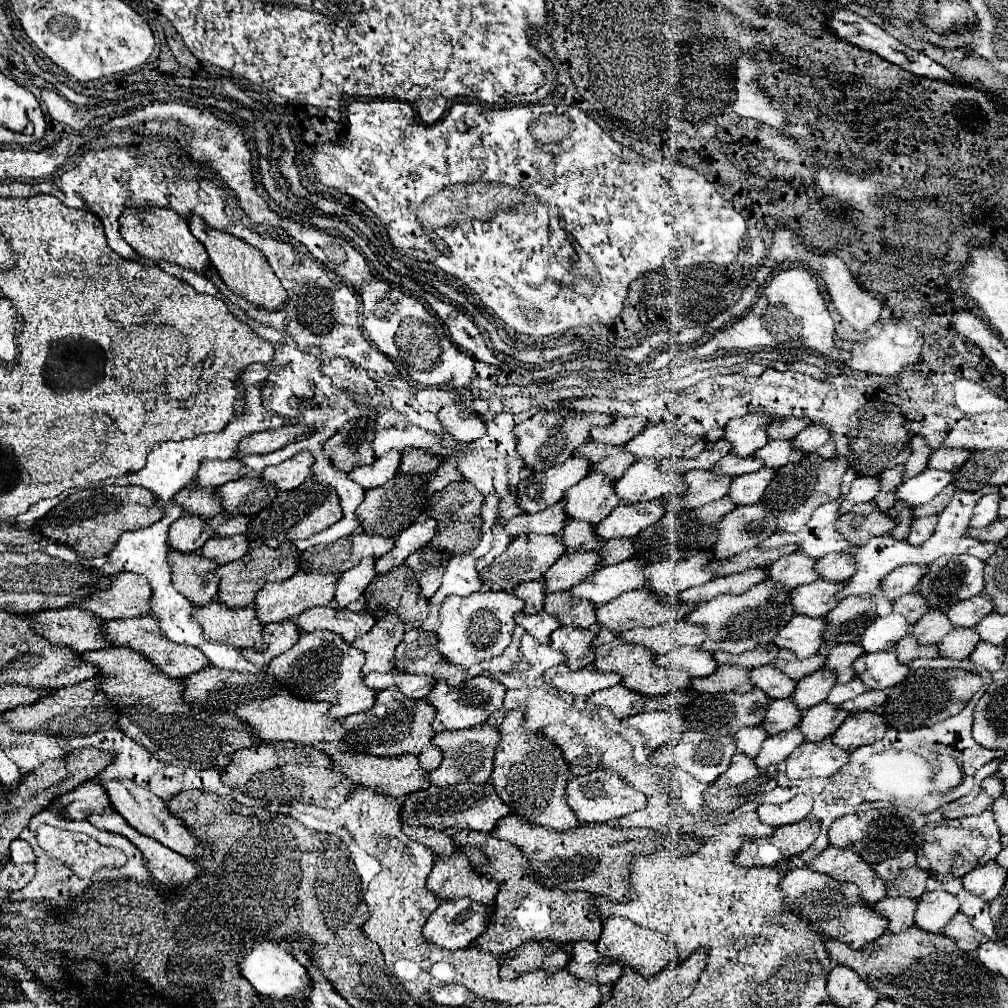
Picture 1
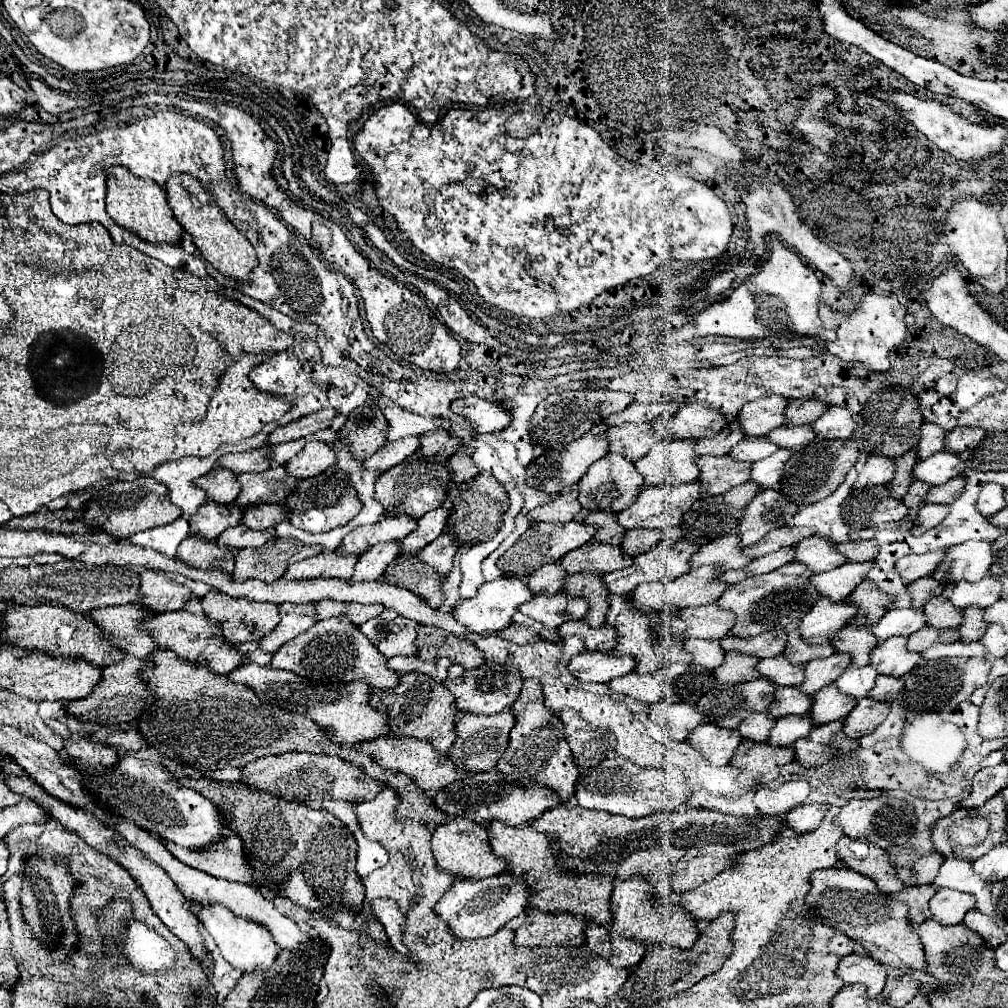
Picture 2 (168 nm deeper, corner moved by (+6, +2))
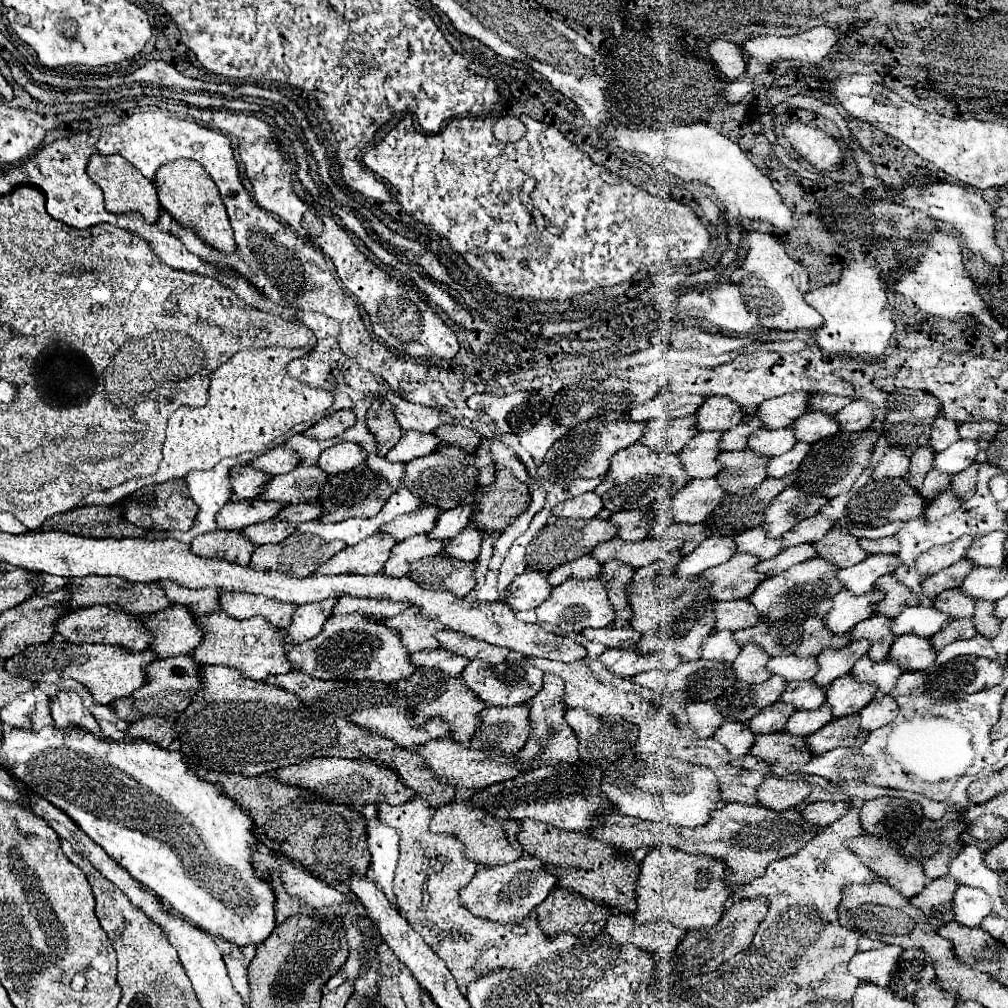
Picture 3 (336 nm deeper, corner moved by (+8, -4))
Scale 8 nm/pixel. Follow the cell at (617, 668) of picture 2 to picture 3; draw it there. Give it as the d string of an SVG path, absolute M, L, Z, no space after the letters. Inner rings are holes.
M636 650L604 652L600 656L600 662L606 666L606 670L610 674L618 674L618 676L636 676L636 674L646 672L650 668L664 668L664 660L660 660L660 656L656 656L656 654L642 656ZM646 662L650 662L650 664L646 664Z

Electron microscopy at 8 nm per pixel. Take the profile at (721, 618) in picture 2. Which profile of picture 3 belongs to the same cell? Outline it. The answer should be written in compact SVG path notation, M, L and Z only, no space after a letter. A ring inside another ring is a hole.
M730 600L730 602L722 602L722 608L716 610L714 630L736 632L736 630L752 628L758 622L760 622L760 614L748 600Z

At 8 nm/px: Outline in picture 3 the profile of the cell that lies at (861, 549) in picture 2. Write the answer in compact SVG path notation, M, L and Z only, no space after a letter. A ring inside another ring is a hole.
M894 536L890 538L878 538L878 540L860 540L860 546L868 554L896 554L898 552L898 540Z

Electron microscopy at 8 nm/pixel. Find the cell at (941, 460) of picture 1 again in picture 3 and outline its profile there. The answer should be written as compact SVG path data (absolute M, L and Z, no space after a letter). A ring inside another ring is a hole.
M970 422L960 426L960 440L976 440L976 442L988 442L994 438L998 430L996 422Z

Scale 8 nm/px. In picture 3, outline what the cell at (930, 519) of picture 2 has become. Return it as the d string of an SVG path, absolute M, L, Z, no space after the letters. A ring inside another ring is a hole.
M946 490L946 492L942 492L940 496L936 496L936 498L926 506L924 518L926 518L928 522L936 522L936 520L940 520L940 518L944 518L944 516L956 512L956 508L960 508L960 504L962 504L962 502L956 498L956 494L950 492L950 490Z

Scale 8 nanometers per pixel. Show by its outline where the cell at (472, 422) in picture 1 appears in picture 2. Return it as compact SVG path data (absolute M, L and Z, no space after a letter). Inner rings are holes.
M466 396L452 402L452 412L470 420L470 424L482 432L504 430L512 422L512 414L500 404L478 396Z

